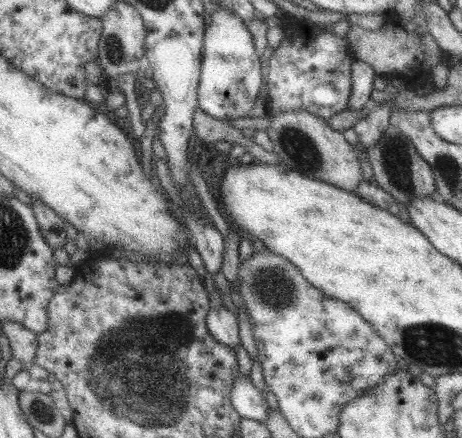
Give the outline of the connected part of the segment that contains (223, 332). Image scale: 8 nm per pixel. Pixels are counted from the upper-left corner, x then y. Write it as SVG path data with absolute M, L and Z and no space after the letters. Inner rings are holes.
M223 305L209 308L205 325L210 336L222 345L236 349L236 344L240 344L237 315L232 314L232 311L229 311Z

